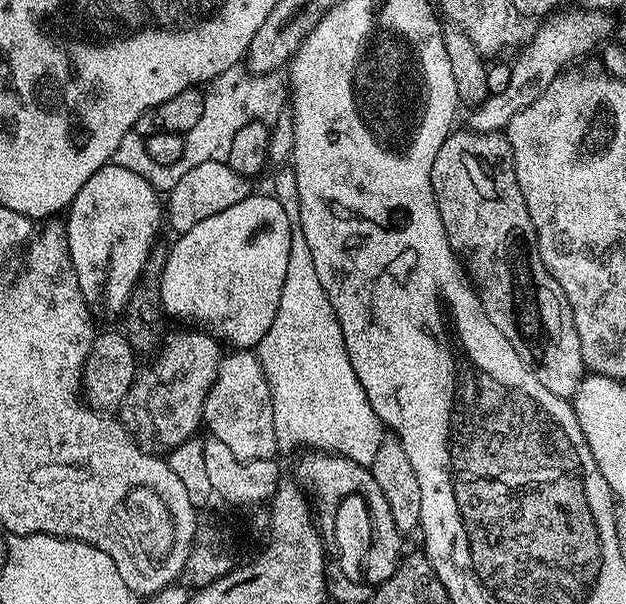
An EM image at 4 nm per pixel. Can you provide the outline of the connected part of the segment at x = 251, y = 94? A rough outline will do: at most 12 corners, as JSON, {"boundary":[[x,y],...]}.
{"boundary":[[224,68],[204,88],[204,114],[184,133],[180,162],[154,168],[174,180],[222,160],[222,116],[281,116],[278,74]]}

